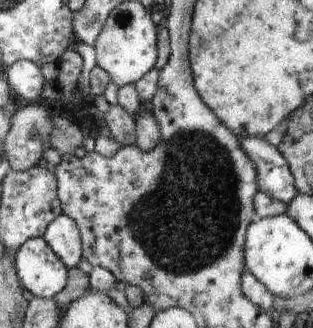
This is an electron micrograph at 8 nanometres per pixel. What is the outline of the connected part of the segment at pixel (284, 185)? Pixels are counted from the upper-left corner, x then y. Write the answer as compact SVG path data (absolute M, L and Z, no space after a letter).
M240 137L242 149L253 159L257 166L257 183L259 189L273 197L275 201L281 201L286 206L293 201L297 190L294 177L285 161L285 157L279 153L278 147L268 143L264 137Z

